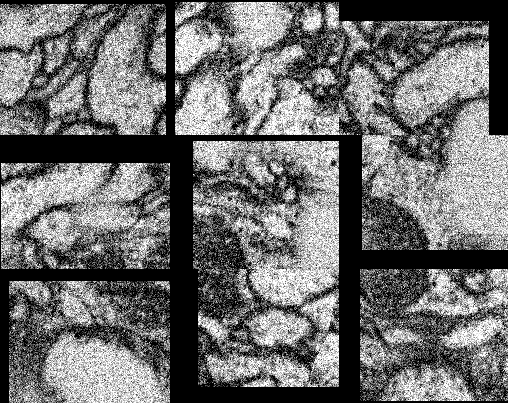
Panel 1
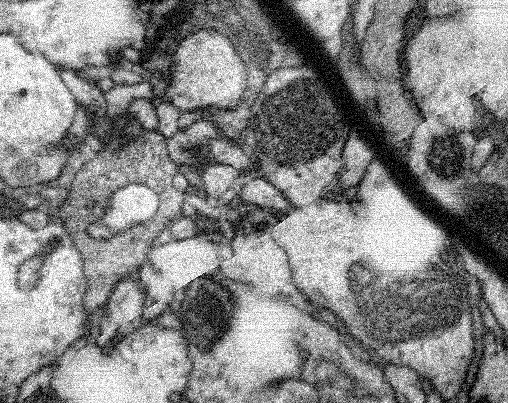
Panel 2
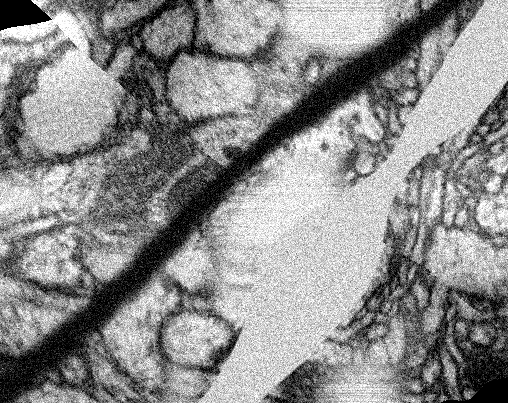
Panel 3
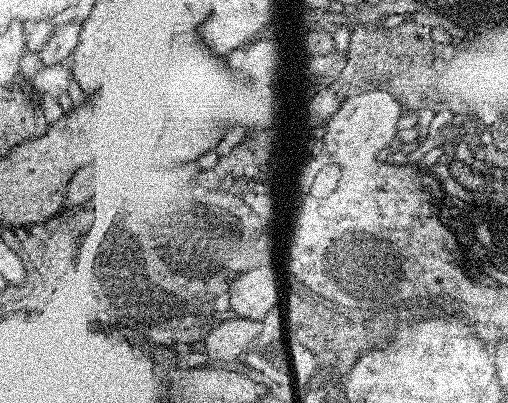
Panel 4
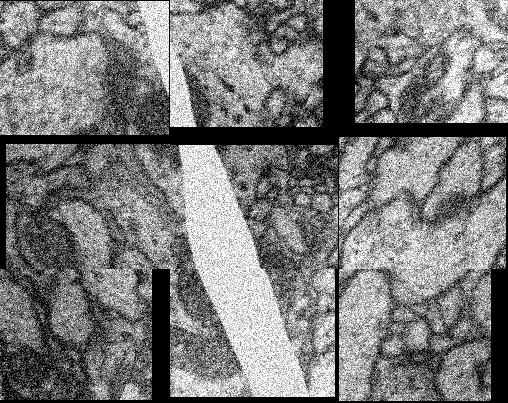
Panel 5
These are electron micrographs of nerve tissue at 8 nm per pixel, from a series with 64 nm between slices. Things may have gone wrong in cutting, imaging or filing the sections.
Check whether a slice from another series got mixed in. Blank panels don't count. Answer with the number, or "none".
2

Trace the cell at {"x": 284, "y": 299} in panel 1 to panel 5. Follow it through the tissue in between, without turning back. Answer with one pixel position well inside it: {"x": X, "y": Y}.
{"x": 107, "y": 279}

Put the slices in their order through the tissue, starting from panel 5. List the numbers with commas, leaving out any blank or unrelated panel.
5, 4, 1, 3

